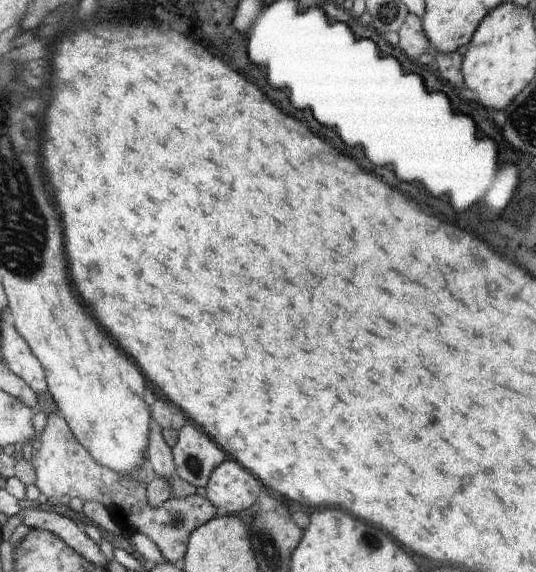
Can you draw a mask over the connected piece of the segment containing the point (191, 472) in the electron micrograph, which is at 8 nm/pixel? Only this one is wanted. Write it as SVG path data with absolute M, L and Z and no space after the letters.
M191 421L178 431L172 455L176 475L196 488L205 488L211 473L229 458L213 439Z

